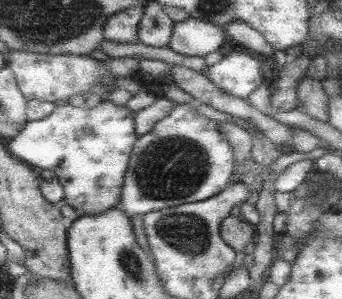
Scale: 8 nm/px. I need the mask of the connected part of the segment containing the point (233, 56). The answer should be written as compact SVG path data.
M230 45L224 58L207 69L208 77L224 93L247 100L262 83L260 62Z

